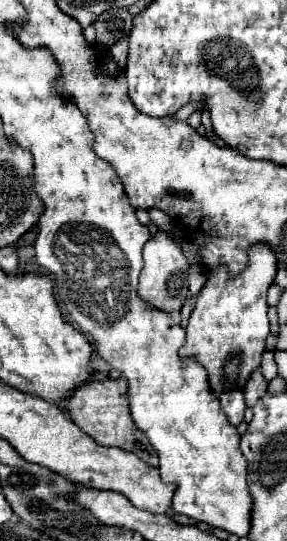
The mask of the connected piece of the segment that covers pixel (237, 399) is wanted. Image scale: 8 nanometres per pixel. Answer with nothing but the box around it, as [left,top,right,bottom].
[220,389,246,427]

